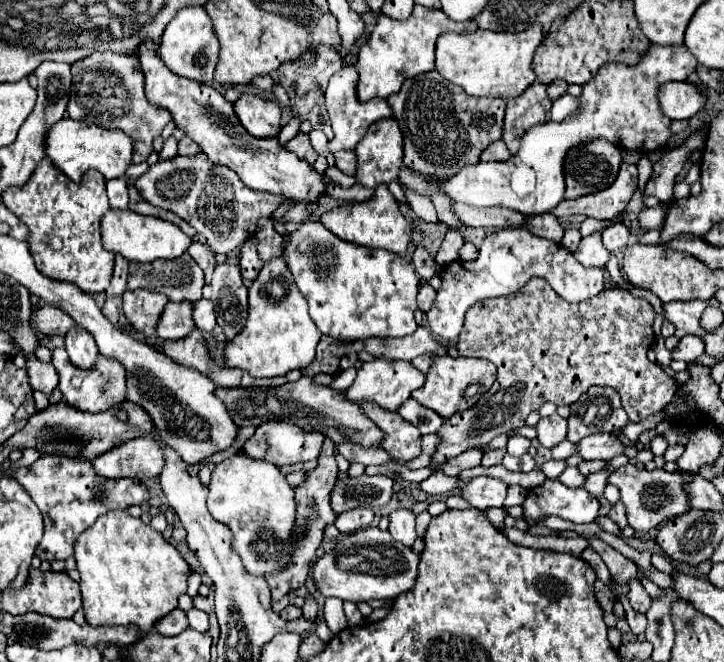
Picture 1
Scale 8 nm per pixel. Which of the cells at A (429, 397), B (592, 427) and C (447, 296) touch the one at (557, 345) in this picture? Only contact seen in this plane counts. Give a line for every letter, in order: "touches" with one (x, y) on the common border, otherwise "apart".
A: touches (486, 391)
B: touches (609, 387)
C: touches (519, 290)

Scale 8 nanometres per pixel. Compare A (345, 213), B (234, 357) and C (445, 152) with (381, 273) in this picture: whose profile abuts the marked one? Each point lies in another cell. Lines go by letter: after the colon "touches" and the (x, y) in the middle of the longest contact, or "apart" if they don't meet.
A: touches (354, 243)
B: touches (302, 294)
C: apart

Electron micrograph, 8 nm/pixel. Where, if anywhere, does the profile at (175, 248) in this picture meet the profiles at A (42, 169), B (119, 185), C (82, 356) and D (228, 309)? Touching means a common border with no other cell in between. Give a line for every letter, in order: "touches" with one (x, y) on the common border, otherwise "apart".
A: touches (100, 234)
B: touches (119, 208)
C: apart
D: apart

